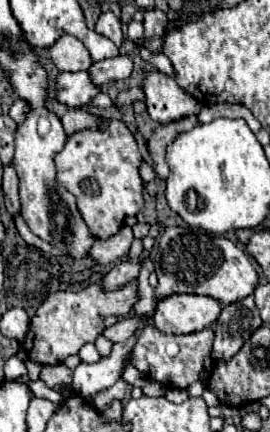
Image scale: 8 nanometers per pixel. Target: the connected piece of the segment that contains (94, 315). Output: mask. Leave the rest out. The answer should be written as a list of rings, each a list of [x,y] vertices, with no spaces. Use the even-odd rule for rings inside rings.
[[[136,281],[128,283],[118,291],[104,293],[100,283],[92,283],[80,291],[58,291],[44,299],[44,303],[36,309],[36,315],[30,321],[30,331],[24,339],[24,349],[28,359],[40,365],[58,365],[70,355],[78,355],[82,345],[94,343],[102,333],[102,321],[108,315],[126,317],[136,303]]]

